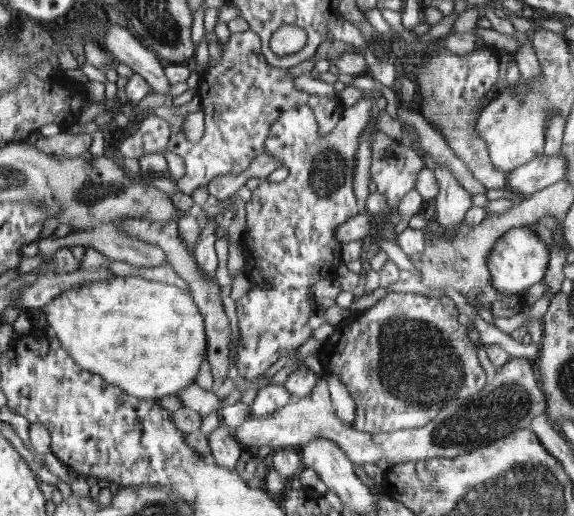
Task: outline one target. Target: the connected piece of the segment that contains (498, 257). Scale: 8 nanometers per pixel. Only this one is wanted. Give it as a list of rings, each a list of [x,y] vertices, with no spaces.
[[[528,225],[507,230],[494,243],[486,259],[490,274],[492,274],[494,290],[506,292],[506,294],[520,294],[534,286],[536,282],[543,280],[548,270],[548,261],[550,261],[550,250],[539,241],[537,232]]]

